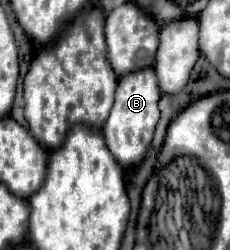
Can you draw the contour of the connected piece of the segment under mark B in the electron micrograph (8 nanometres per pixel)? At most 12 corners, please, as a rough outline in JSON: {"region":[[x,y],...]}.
{"region":[[151,66],[119,78],[103,126],[123,168],[153,140],[161,90]]}

